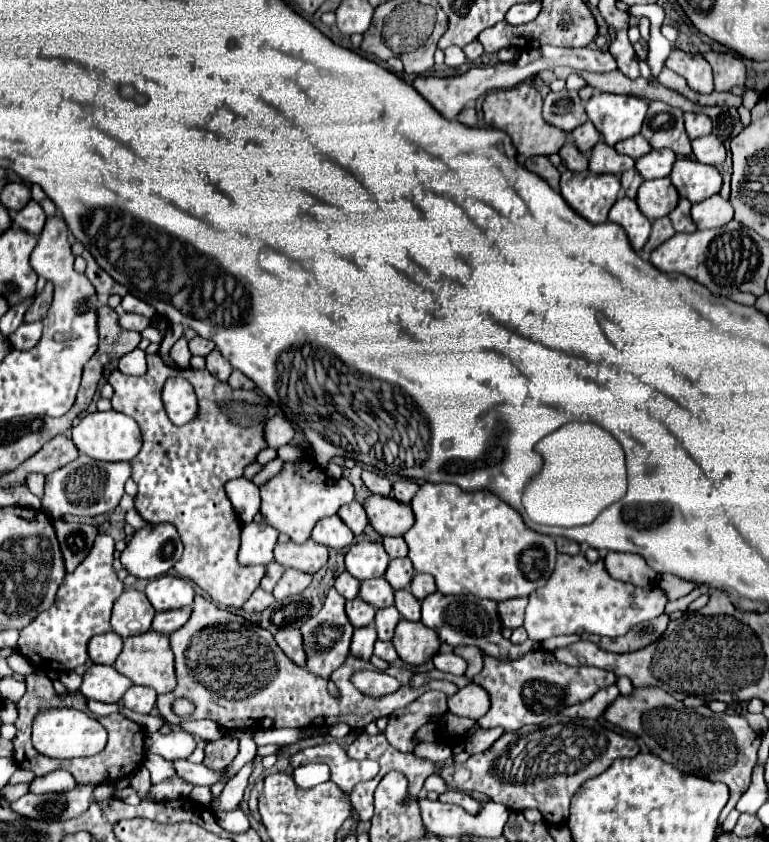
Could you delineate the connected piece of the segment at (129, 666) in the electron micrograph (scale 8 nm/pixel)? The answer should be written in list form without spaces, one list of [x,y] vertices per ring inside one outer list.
[[[146,631],[142,635],[126,637],[124,639],[124,649],[118,655],[114,669],[134,681],[134,685],[146,685],[152,687],[156,693],[168,693],[176,687],[176,677],[174,677],[174,655],[168,643],[168,637],[156,631]]]

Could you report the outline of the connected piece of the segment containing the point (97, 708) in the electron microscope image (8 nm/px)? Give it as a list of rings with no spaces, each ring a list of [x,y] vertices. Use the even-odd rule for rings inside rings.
[[[88,701],[86,705],[94,715],[108,715],[108,713],[118,711],[118,705],[106,705],[106,703],[100,703],[100,701]]]

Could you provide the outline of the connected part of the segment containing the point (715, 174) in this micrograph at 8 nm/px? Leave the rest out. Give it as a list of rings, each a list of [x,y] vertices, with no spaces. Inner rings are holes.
[[[680,157],[676,159],[670,179],[678,193],[686,197],[690,203],[698,203],[716,195],[722,187],[722,175],[716,167],[698,163],[696,159]]]

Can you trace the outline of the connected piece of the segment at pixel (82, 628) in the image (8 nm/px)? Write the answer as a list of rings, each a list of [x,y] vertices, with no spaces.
[[[98,535],[88,557],[68,573],[56,593],[54,605],[40,613],[28,627],[20,631],[18,653],[34,661],[44,669],[72,671],[88,661],[86,643],[90,637],[110,631],[112,603],[124,591],[124,583],[114,571],[114,539],[110,535]]]

